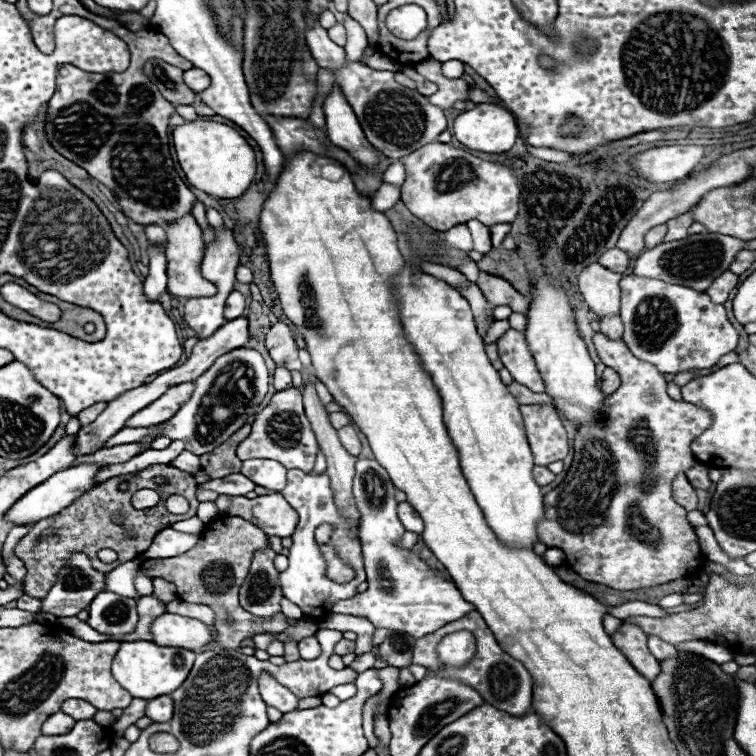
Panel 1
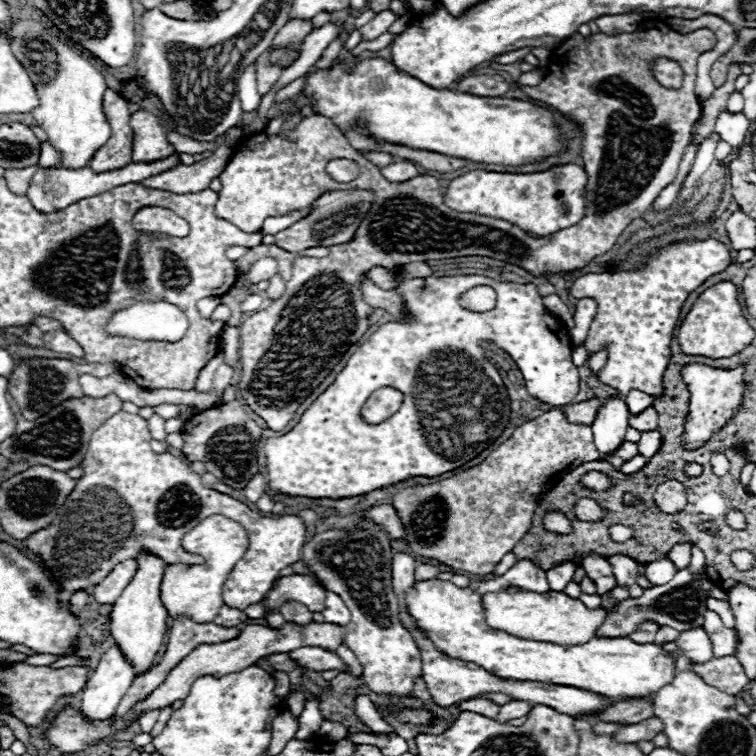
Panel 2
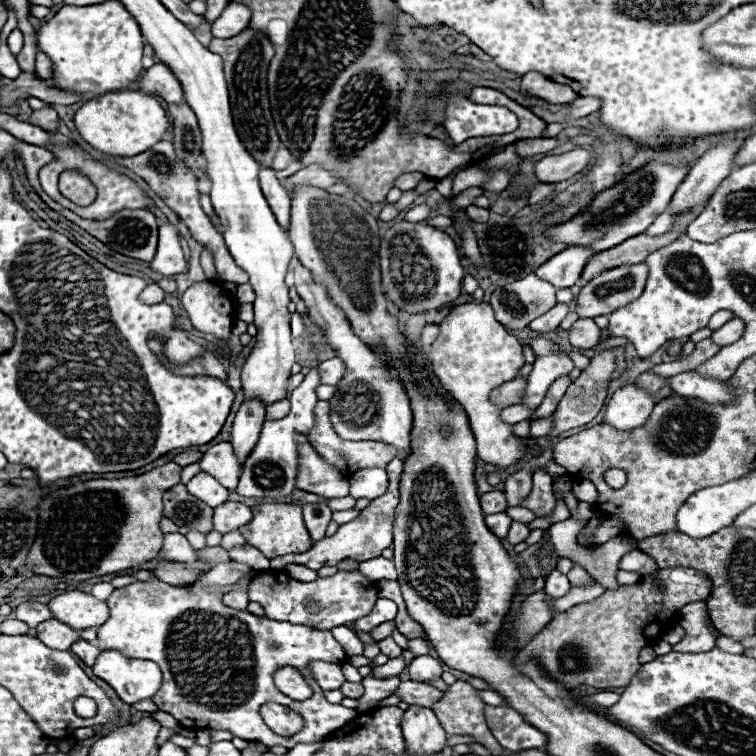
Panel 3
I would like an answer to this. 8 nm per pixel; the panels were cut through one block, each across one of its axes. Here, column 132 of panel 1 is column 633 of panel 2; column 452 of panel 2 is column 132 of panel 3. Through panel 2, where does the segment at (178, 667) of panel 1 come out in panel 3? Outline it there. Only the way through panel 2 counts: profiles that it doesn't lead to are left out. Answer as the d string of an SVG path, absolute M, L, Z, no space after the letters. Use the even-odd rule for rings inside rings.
M136 582L136 584L116 588L108 598L108 606L110 606L110 618L98 628L98 648L118 650L124 656L136 656L142 660L156 662L162 672L162 684L160 690L152 696L152 700L160 710L172 714L188 730L198 730L198 728L226 730L242 740L258 740L266 746L292 748L298 742L318 742L330 732L334 732L336 728L346 726L358 716L358 712L352 708L344 708L342 704L330 704L324 698L320 686L314 680L308 680L308 670L306 670L308 662L324 660L324 662L343 663L347 659L342 646L334 640L330 630L316 630L302 624L268 620L265 616L254 616L244 610L232 610L222 604L220 594L208 592L200 584L178 588L164 582ZM188 610L200 610L200 612L188 612ZM196 614L198 616L202 614L202 620L200 618L194 620ZM176 616L180 618L176 620ZM172 620L176 622L170 628L170 636L168 636L168 624L172 624ZM168 638L174 640L170 648L176 650L170 654L170 658L180 658L180 660L212 658L212 686L240 686L240 700L246 702L240 704L240 708L230 706L224 710L214 710L198 702L192 704L182 694L182 688L172 676L172 664L168 664ZM224 652L228 652L228 660L224 658ZM284 666L298 668L306 676L306 682L312 688L312 698L298 702L288 698L276 688L274 674L278 668ZM268 702L282 704L294 710L296 714L300 714L304 718L304 728L294 736L274 734L264 724L264 718L260 716L260 706Z

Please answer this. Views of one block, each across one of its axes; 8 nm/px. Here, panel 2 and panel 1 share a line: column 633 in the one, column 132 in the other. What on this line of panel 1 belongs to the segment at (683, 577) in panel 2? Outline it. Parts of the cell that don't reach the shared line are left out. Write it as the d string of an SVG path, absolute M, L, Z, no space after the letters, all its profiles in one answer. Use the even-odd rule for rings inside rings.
M100 592L96 600L92 600L92 604L88 606L88 612L88 624L102 636L112 636L114 640L132 634L138 624L136 600L122 598L112 592Z

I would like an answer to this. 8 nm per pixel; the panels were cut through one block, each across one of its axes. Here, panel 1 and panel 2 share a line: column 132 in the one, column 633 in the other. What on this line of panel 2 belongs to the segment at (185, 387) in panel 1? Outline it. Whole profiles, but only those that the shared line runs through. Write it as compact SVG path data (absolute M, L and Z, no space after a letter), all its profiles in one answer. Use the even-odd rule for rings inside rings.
M646 408L644 412L640 412L638 416L630 416L628 418L628 424L640 432L644 430L656 430L658 428L658 414L654 408Z

